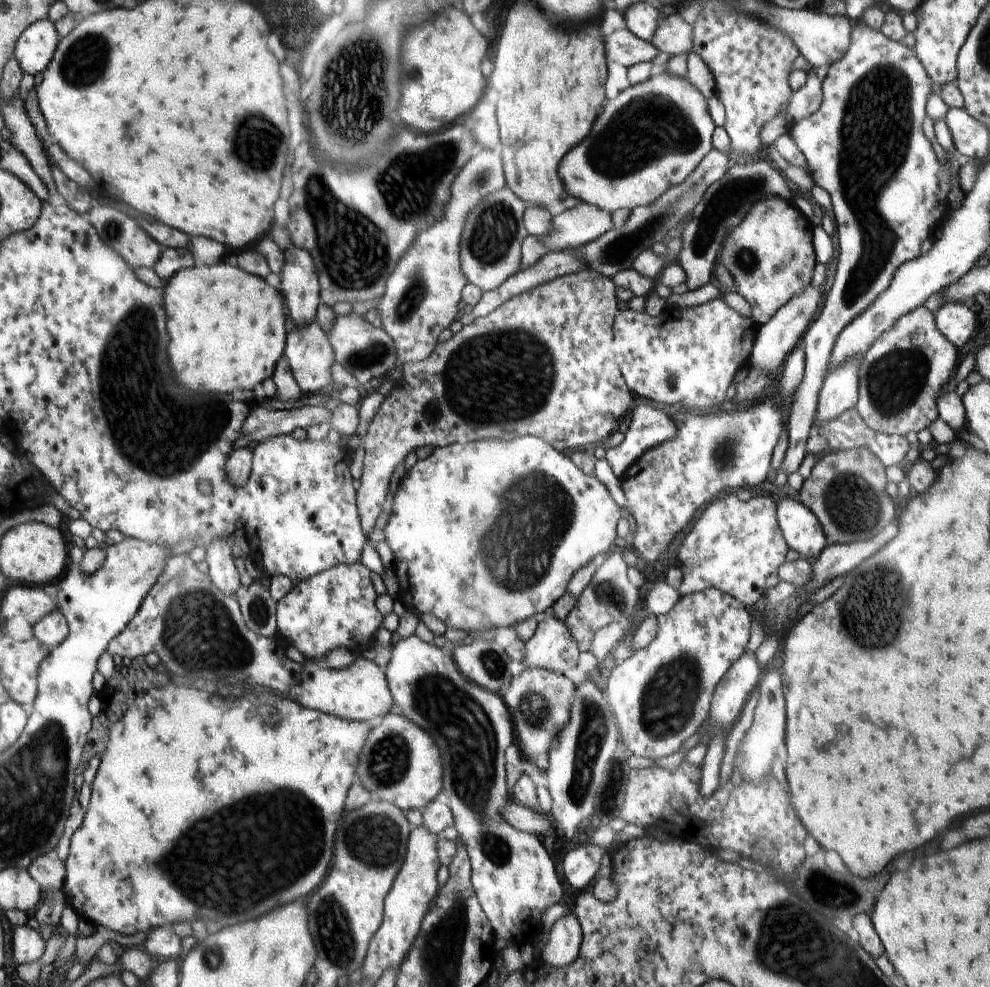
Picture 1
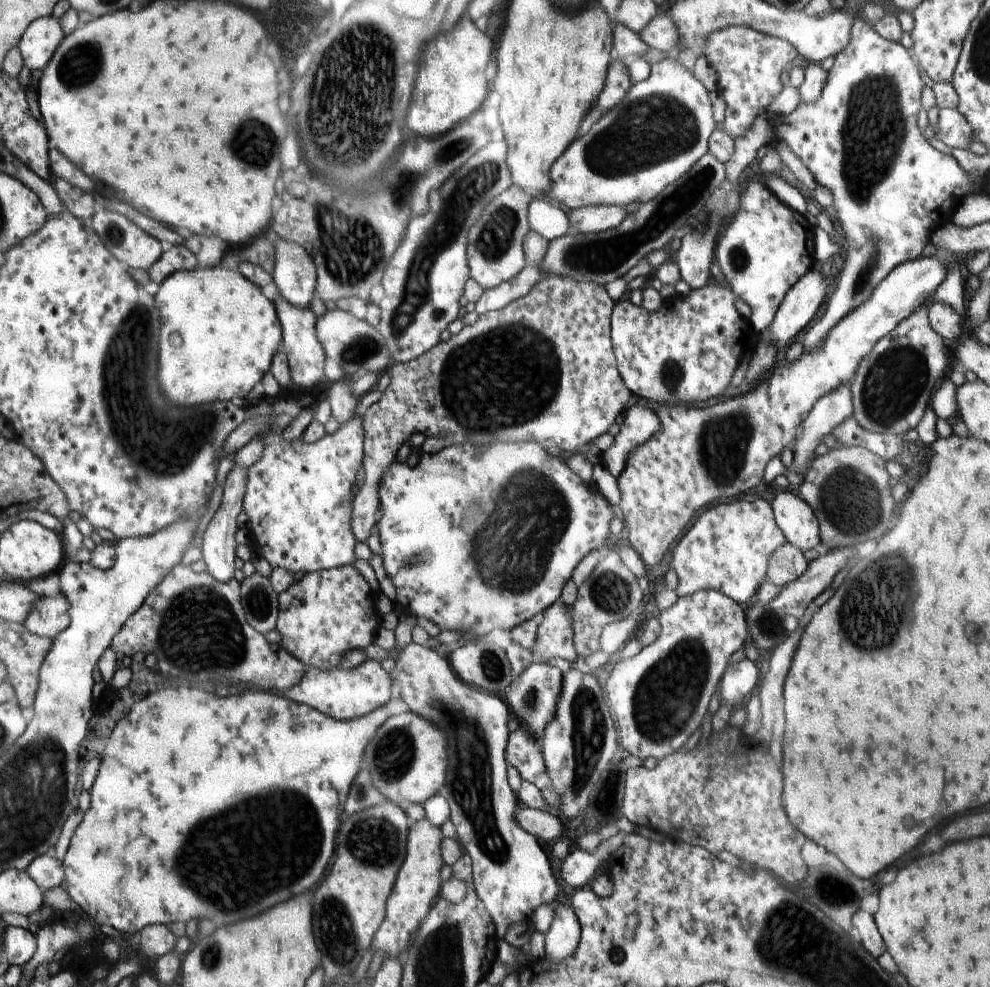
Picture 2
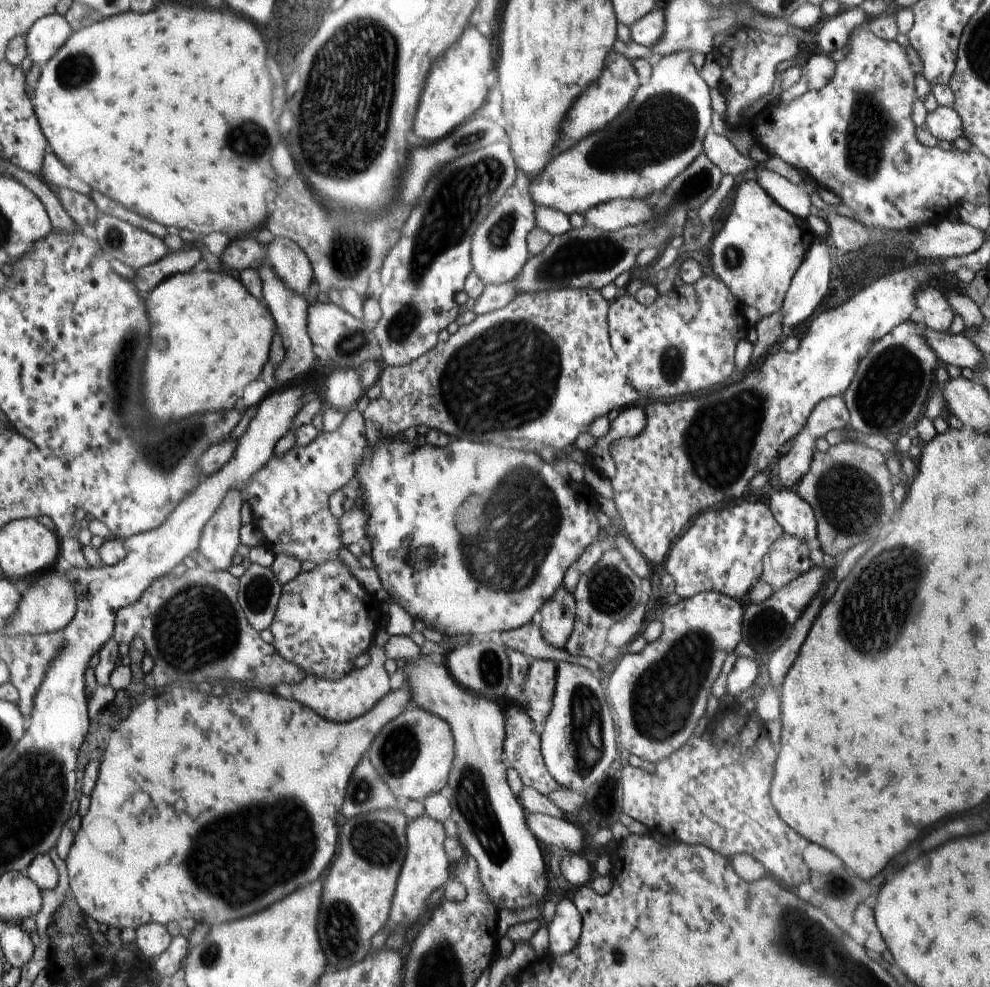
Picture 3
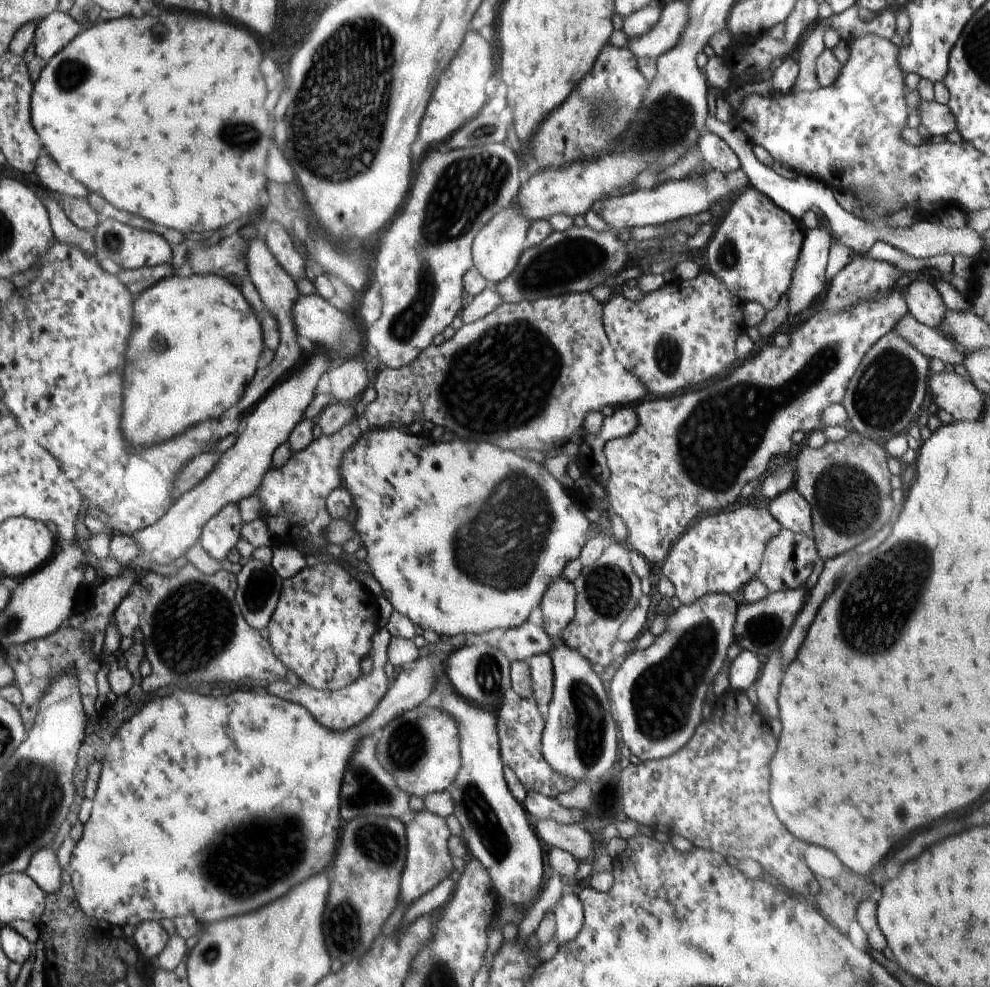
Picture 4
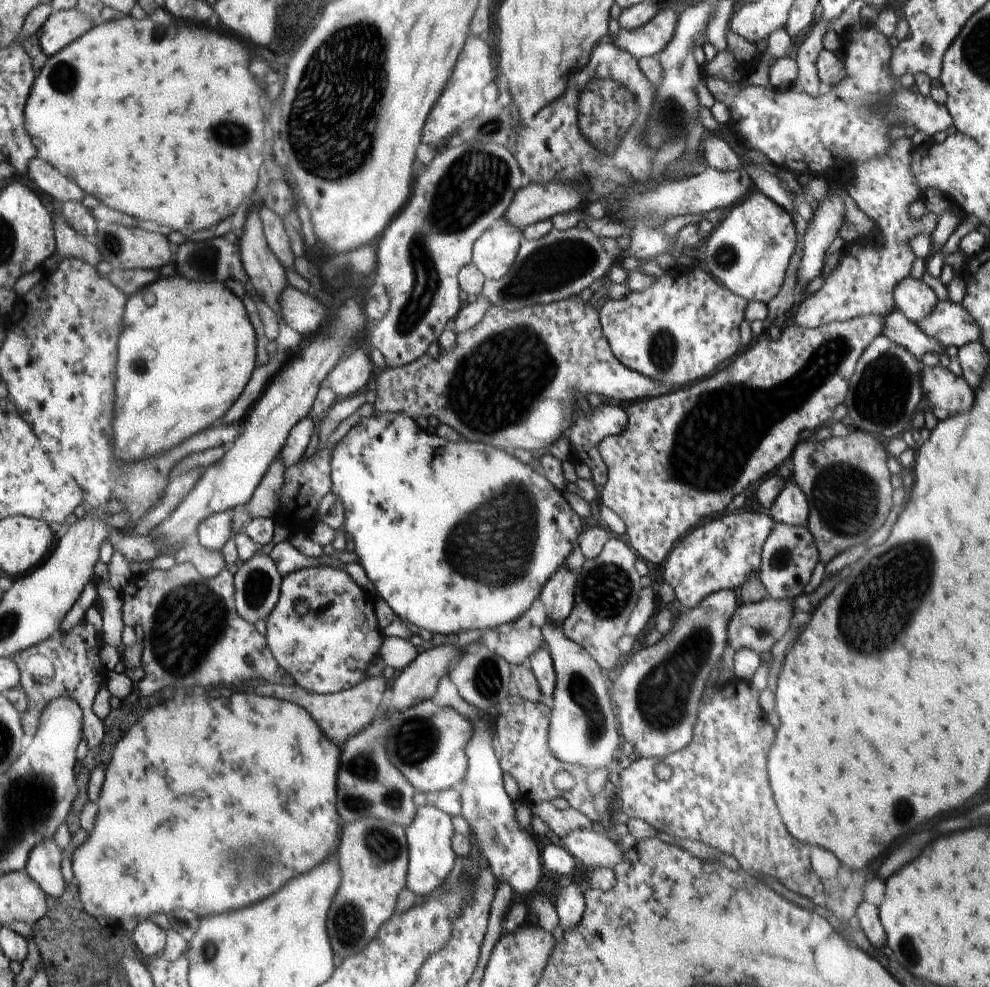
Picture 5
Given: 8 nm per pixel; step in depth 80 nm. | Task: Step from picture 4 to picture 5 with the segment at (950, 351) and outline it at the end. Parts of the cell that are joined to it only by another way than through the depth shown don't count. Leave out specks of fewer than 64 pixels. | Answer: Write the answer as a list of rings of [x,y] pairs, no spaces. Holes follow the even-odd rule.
[[[896,308],[885,316],[882,332],[888,340],[905,348],[914,358],[919,361],[926,352],[940,354],[942,346],[938,341],[930,338],[916,323],[908,320],[902,312]]]

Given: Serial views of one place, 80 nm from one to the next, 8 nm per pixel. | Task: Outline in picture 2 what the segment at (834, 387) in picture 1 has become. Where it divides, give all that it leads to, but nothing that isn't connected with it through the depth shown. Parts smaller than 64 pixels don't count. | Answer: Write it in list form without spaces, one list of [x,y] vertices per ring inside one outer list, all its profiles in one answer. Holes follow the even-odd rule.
[[[850,383],[838,386],[836,390],[820,396],[814,407],[808,412],[792,448],[792,466],[789,472],[803,476],[810,469],[814,459],[814,450],[822,440],[832,433],[838,424],[853,415],[852,392]]]

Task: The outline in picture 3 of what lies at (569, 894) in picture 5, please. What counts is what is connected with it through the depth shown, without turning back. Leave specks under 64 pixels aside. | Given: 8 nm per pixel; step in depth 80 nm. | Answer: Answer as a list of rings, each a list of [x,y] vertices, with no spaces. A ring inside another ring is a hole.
[[[564,898],[556,904],[556,914],[546,928],[549,934],[549,946],[547,949],[550,952],[549,957],[560,956],[575,949],[581,935],[582,923],[581,914],[572,900]]]

